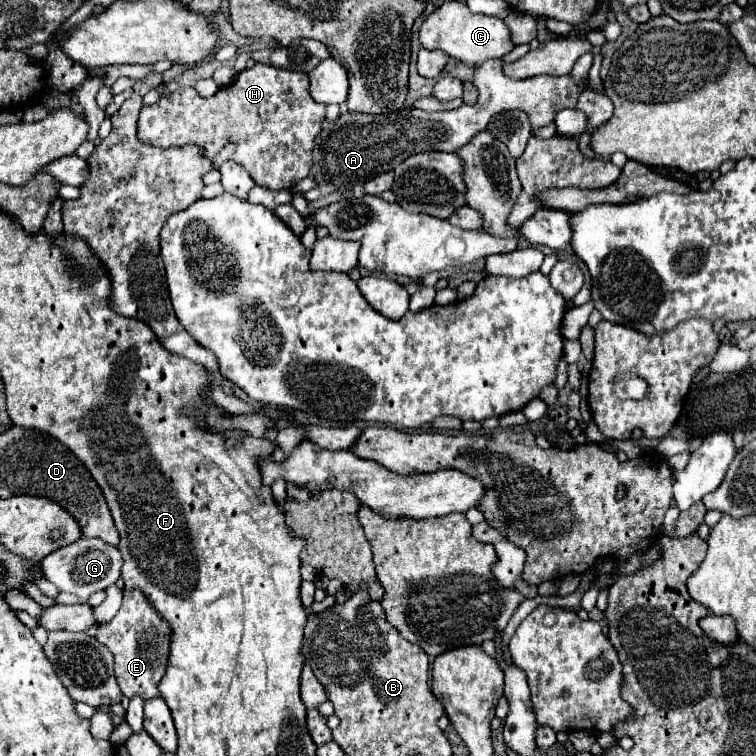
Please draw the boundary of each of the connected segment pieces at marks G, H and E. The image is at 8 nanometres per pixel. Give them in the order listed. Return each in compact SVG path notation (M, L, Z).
M80 538L66 548L60 548L52 554L48 554L42 562L42 572L48 582L54 582L62 592L76 594L82 600L88 600L88 596L96 590L106 590L110 584L114 584L120 578L122 568L122 554L118 548L98 540L98 538Z
M256 62L254 68L242 70L230 86L220 88L210 98L202 98L186 86L162 96L152 106L144 106L138 120L138 138L160 148L194 144L210 160L226 144L236 144L230 160L242 164L258 186L280 190L296 186L312 172L312 148L324 120L326 106L310 96L308 74Z
M138 588L124 590L122 608L110 622L98 626L96 640L102 642L114 654L116 658L114 674L126 698L140 696L142 700L150 700L160 696L158 684L168 666L170 636L172 636L170 624L154 610L154 606L144 596L144 592Z

